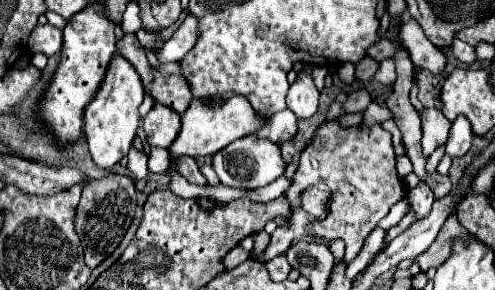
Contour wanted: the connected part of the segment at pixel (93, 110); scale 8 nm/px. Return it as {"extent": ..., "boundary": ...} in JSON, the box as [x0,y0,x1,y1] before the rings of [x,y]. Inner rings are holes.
{"extent":[83,54,145,168],"boundary":[[[117,54],[111,60],[105,72],[105,78],[101,80],[101,86],[95,92],[89,106],[85,108],[85,116],[83,116],[83,122],[85,122],[83,132],[89,144],[89,152],[97,166],[111,168],[123,156],[127,156],[139,126],[139,104],[143,102],[143,94],[145,94],[145,88],[137,70],[133,68],[133,64],[129,64],[129,60]]]}

